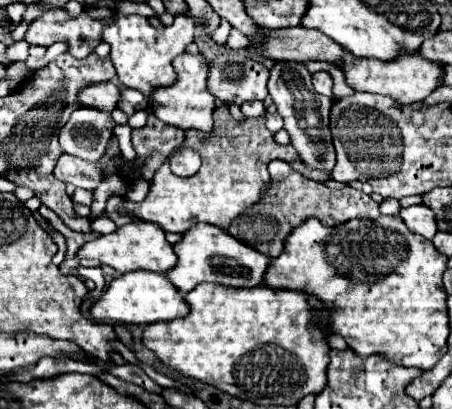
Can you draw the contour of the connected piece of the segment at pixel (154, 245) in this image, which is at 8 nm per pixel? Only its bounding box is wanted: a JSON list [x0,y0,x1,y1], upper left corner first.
[78,221,178,273]

